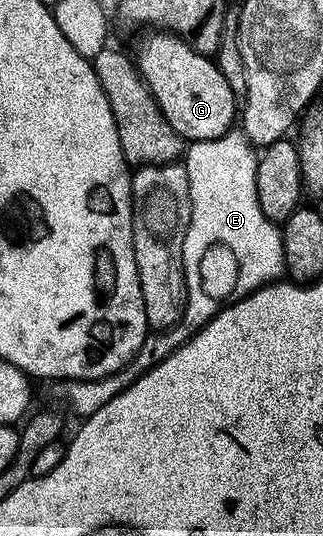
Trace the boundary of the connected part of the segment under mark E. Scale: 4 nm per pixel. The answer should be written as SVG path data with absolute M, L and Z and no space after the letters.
M238 130L226 132L216 139L191 141L185 149L190 218L182 251L186 305L181 327L203 328L227 304L243 300L257 288L283 275L281 227L265 216L258 201L258 158L255 145Z

